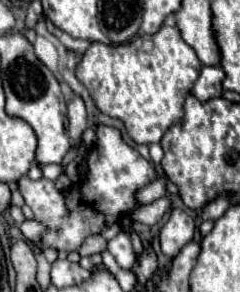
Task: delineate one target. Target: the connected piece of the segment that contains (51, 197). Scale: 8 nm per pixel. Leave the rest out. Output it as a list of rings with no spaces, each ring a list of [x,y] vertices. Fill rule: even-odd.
[[[97,125],[97,141],[87,153],[87,171],[79,187],[81,197],[77,201],[75,201],[75,189],[59,191],[55,183],[45,177],[37,181],[21,177],[17,183],[25,203],[31,207],[35,215],[35,221],[39,221],[45,227],[41,237],[41,247],[43,249],[51,247],[55,251],[71,253],[79,251],[79,247],[87,237],[103,233],[103,229],[117,223],[119,217],[131,215],[131,211],[141,207],[135,195],[141,187],[145,187],[155,179],[157,173],[153,165],[145,157],[141,157],[139,151],[129,147],[121,139],[121,133],[115,127]],[[85,197],[93,197],[93,201],[85,201]]]

